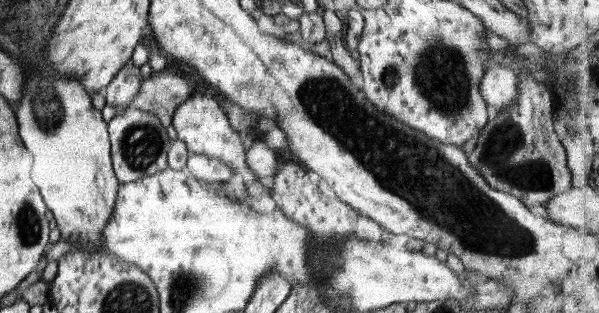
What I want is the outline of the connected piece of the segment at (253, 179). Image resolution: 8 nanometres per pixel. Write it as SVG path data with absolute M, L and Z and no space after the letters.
M182 64L179 67L178 70L182 71L180 76L190 82L194 92L188 100L175 108L171 124L177 131L177 138L186 144L188 156L204 155L220 160L220 162L231 166L234 174L240 174L243 177L246 195L250 199L257 200L262 196L268 196L269 194L263 184L258 182L255 172L252 172L246 164L247 151L242 142L243 135L232 128L227 114L223 111L221 103L217 99L218 92L208 82L204 82L198 76L198 72L194 68L190 68L188 64Z

